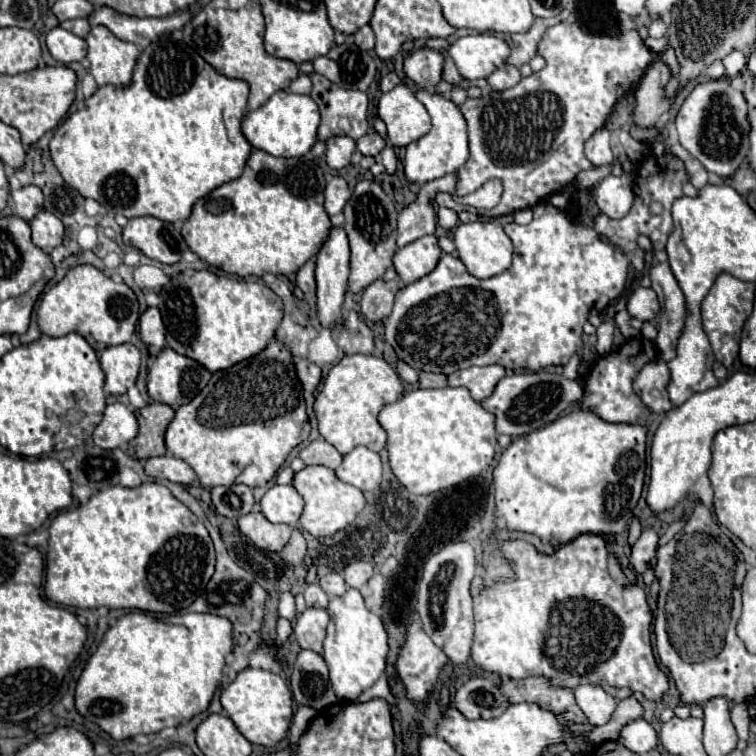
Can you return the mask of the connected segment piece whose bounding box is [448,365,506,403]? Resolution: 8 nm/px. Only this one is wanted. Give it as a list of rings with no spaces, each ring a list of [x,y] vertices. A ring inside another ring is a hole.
[[[470,367],[464,371],[456,371],[448,377],[448,385],[450,387],[468,387],[470,395],[480,403],[486,397],[492,395],[492,391],[496,389],[498,381],[506,375],[504,367]]]

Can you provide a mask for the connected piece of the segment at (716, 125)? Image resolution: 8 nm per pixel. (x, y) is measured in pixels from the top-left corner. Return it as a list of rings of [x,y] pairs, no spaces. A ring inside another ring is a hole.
[[[730,77],[710,79],[696,85],[676,115],[676,129],[682,147],[696,157],[708,173],[730,177],[744,163],[750,151],[748,109],[744,93],[730,85]]]

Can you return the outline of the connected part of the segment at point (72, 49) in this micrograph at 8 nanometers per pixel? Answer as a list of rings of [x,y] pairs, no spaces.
[[[62,27],[52,29],[46,35],[46,45],[52,53],[52,57],[60,63],[72,63],[72,61],[82,61],[86,57],[86,41]]]

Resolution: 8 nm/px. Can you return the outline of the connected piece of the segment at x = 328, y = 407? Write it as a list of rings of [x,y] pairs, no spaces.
[[[344,357],[330,369],[328,377],[322,381],[322,391],[318,393],[314,403],[320,435],[342,455],[350,453],[358,445],[364,445],[372,451],[382,451],[386,447],[386,431],[378,423],[378,413],[382,411],[382,407],[398,401],[398,397],[402,397],[402,391],[404,387],[398,373],[382,357]]]

